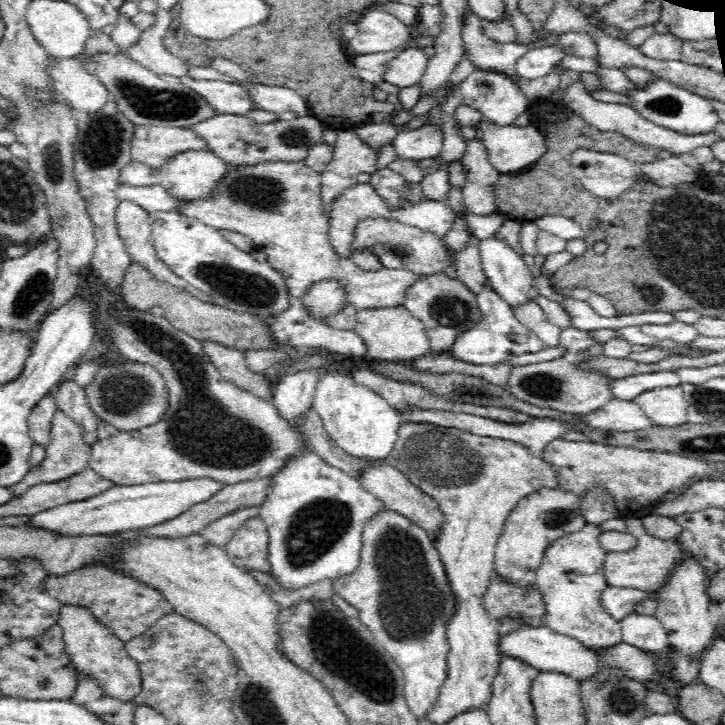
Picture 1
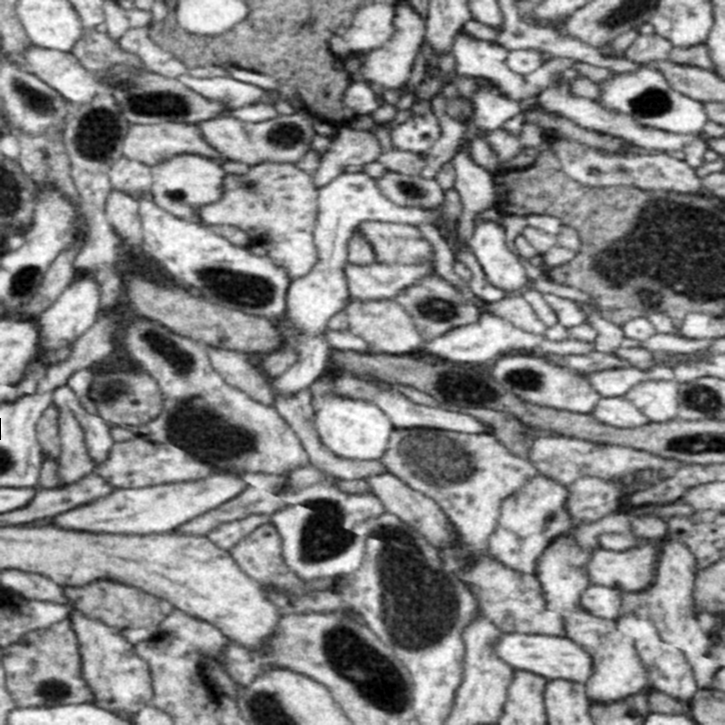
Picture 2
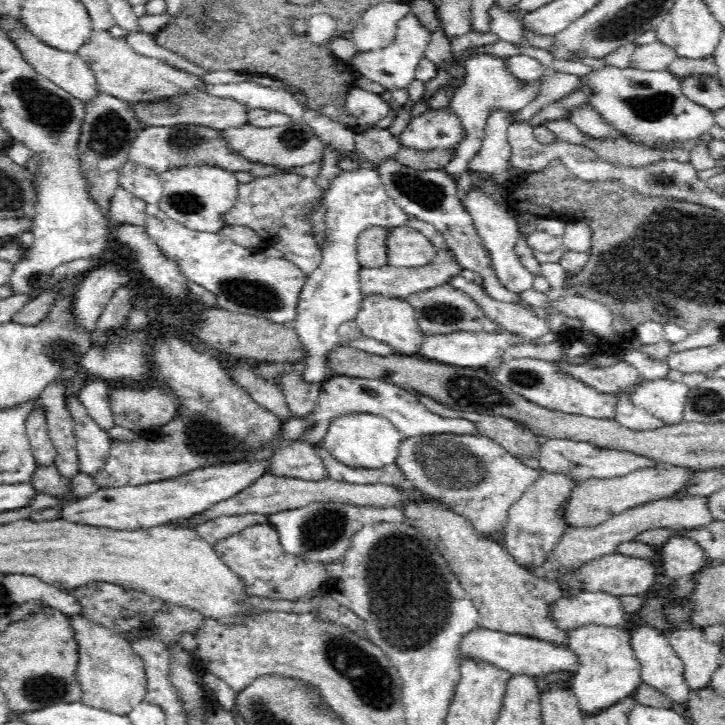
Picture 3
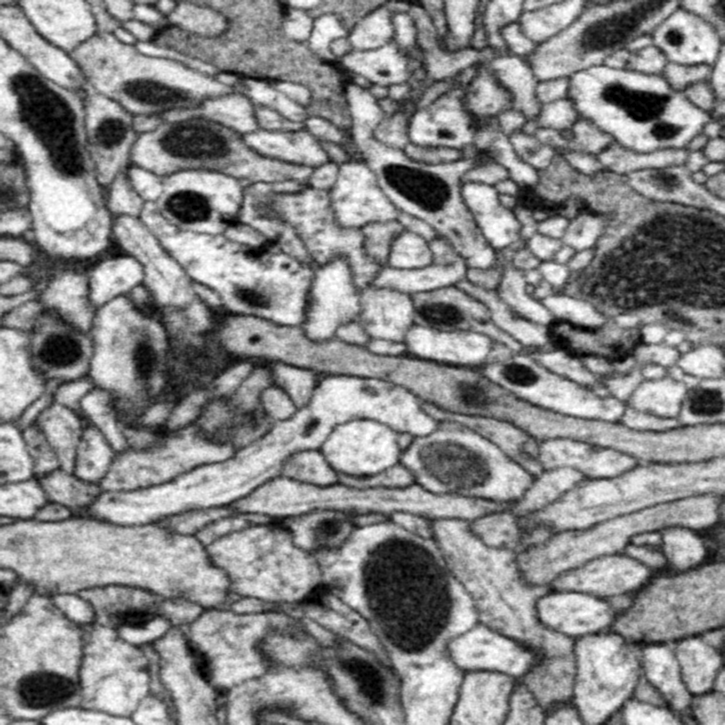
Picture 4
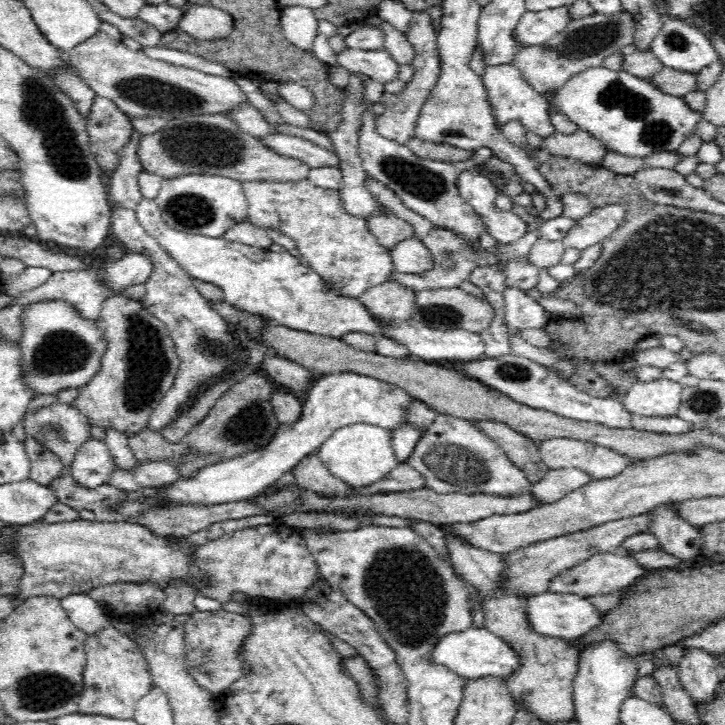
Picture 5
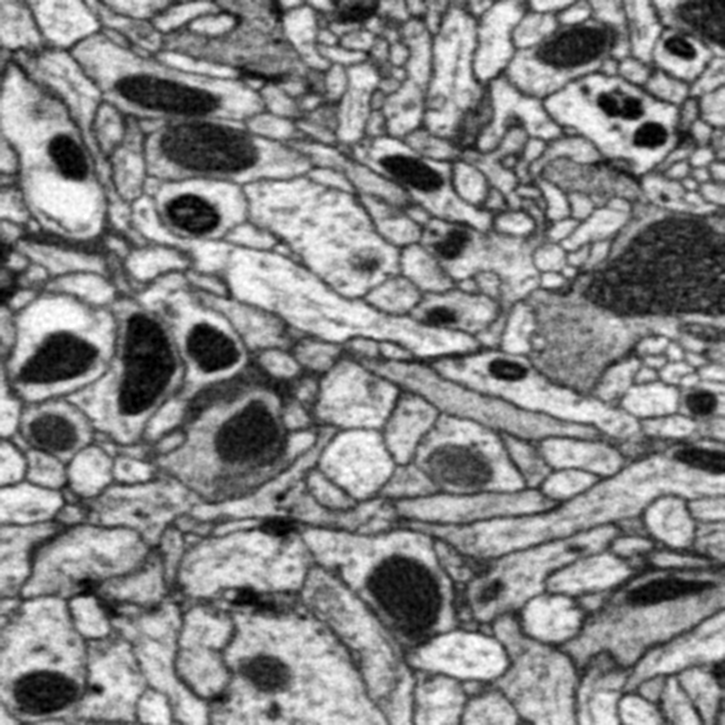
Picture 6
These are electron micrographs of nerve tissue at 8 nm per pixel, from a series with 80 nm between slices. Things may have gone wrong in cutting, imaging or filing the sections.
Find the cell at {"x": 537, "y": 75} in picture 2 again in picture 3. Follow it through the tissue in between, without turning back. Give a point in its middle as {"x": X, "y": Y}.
{"x": 488, "y": 85}

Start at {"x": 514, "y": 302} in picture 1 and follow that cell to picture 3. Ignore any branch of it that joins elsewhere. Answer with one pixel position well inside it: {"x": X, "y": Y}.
{"x": 496, "y": 225}

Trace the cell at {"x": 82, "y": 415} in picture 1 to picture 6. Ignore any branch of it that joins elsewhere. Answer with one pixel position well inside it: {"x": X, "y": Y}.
{"x": 90, "y": 473}

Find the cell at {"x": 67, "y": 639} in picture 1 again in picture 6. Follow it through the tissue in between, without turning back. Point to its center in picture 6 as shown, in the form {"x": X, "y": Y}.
{"x": 114, "y": 681}

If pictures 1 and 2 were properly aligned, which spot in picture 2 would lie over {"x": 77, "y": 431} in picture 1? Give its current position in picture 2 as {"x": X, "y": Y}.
{"x": 86, "y": 434}

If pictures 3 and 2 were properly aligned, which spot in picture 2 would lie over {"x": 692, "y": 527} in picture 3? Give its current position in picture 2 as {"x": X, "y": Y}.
{"x": 683, "y": 524}

